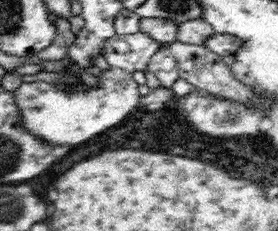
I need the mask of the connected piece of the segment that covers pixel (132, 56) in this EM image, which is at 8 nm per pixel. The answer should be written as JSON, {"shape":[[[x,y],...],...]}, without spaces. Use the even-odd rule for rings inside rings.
{"shape":[[[140,31],[132,35],[115,34],[106,39],[100,53],[110,66],[133,72],[145,69],[150,58],[164,46],[148,33]]]}

